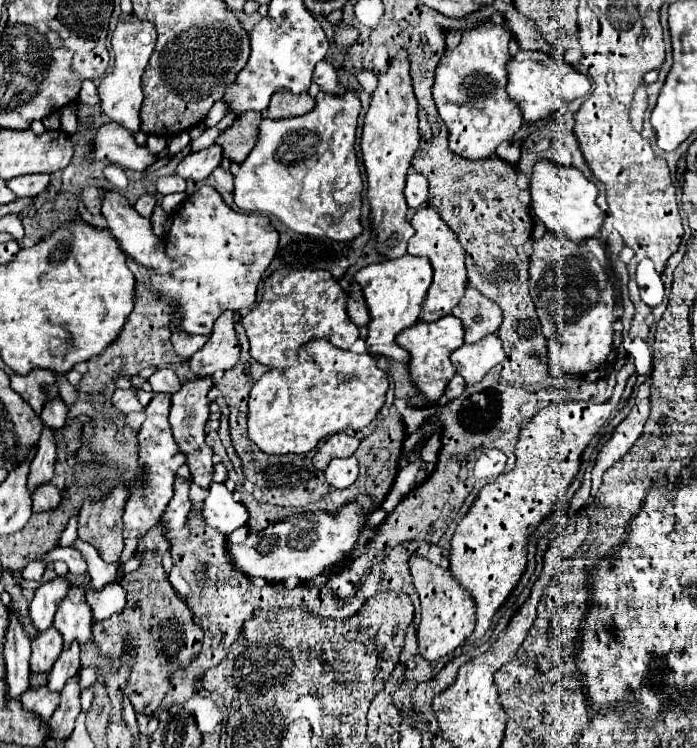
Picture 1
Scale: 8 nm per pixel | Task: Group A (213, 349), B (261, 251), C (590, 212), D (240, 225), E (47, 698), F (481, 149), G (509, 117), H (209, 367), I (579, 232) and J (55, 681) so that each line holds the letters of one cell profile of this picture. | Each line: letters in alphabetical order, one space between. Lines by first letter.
A H
B D
C I
E
F G
J

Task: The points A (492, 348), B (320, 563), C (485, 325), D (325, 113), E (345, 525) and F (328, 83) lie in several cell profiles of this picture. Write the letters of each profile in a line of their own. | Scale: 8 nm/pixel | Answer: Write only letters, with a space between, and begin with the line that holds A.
A
B E
C
D
F

